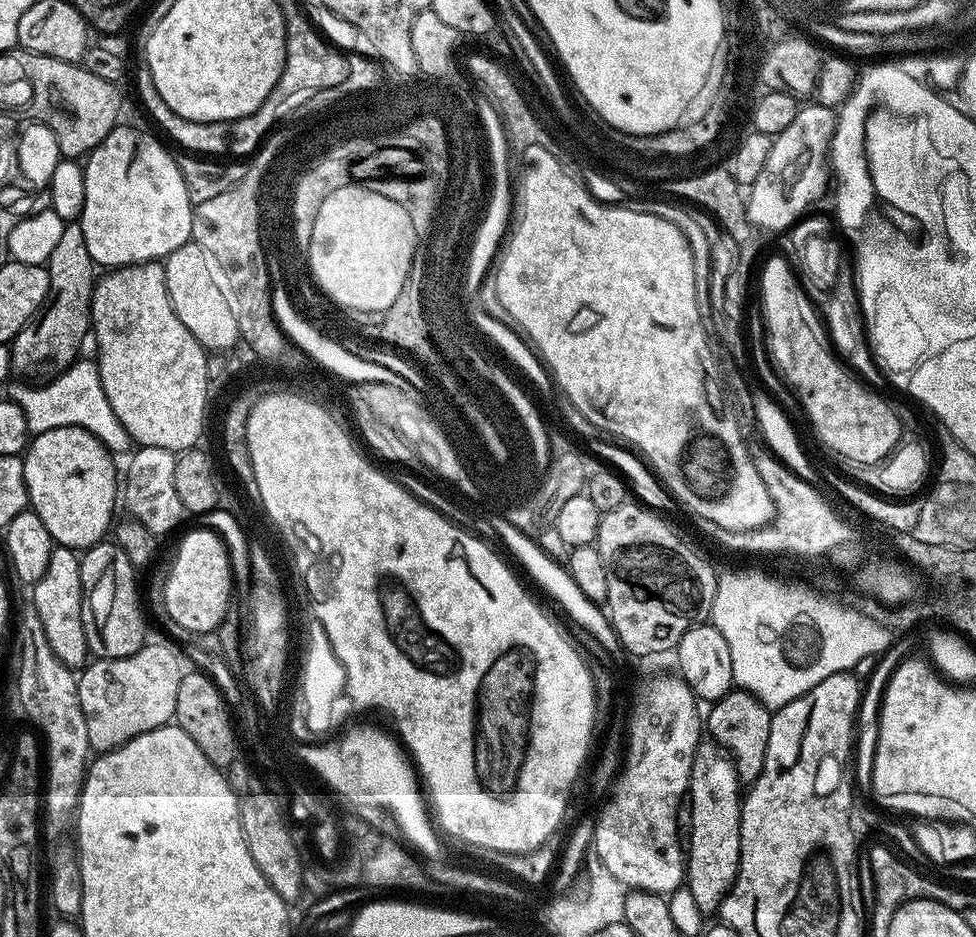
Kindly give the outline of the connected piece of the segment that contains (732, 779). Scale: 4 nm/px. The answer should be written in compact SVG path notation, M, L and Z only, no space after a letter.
M701 751L692 763L692 779L690 795L692 797L692 833L686 845L686 886L690 894L694 894L694 902L698 904L701 914L715 913L724 903L724 897L736 882L740 869L740 810L741 803L736 802L736 765L727 755L715 756L712 752Z

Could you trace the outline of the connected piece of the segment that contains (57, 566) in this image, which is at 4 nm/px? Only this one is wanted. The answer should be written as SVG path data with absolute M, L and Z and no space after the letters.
M63 546L53 547L47 574L31 589L30 604L41 619L46 642L49 643L53 655L68 670L80 667L83 669L89 663L88 656L90 657L85 616L86 597L84 582L80 577L80 561L81 557L73 549Z

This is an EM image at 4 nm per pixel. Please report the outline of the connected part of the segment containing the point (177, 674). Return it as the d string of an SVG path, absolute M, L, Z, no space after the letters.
M151 644L138 649L130 658L97 659L97 664L94 665L95 663L93 663L83 673L85 676L79 677L80 704L82 714L85 715L89 746L93 753L113 752L116 748L129 744L136 736L146 734L155 728L165 727L175 717L176 703L178 702L178 682L182 675L180 660L170 649L163 648L160 644Z

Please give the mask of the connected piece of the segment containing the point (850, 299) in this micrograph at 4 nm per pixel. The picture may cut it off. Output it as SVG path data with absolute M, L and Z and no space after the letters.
M805 215L783 233L784 241L781 242L779 251L796 273L804 292L820 313L829 341L838 353L839 359L853 373L863 377L873 389L880 390L880 387L885 387L886 376L877 364L868 342L864 314L860 311L853 261L849 257L848 260L844 257L845 245L843 243L840 245L836 241L837 233L834 231L833 221L831 224L824 216L812 215Z

